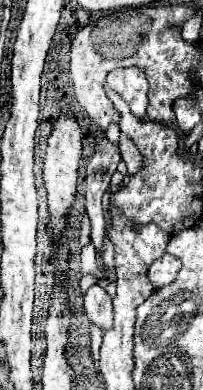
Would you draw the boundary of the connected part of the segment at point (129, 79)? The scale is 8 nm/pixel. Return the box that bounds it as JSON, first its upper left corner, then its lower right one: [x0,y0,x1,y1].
[106,67,148,119]

